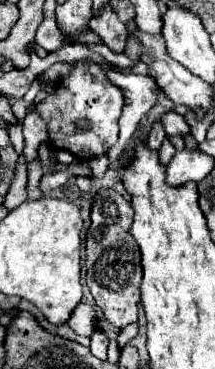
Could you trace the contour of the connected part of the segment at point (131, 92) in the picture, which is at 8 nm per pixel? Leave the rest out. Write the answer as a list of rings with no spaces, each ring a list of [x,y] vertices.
[[[108,71],[108,77],[118,89],[122,89],[122,95],[124,95],[124,109],[122,109],[122,117],[118,123],[120,125],[118,143],[108,153],[110,159],[116,161],[120,153],[124,151],[124,147],[128,145],[134,131],[138,129],[138,121],[156,103],[158,89],[156,89],[156,81],[152,81],[152,77],[148,75],[134,75],[134,73],[122,75],[116,71]]]

